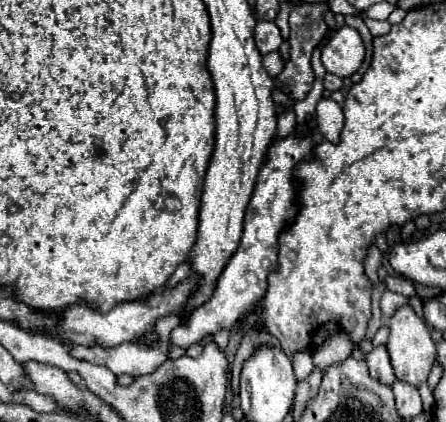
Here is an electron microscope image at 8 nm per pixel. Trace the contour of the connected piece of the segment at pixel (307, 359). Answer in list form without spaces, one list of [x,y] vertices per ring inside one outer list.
[[[305,351],[305,353],[295,353],[293,355],[293,369],[295,369],[295,377],[301,381],[305,377],[311,375],[313,371],[313,361],[311,361],[311,355]]]

